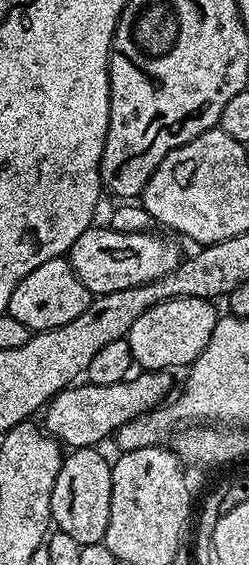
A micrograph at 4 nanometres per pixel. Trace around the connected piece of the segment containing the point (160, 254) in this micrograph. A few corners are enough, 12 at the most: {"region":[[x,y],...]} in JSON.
{"region":[[91,228],[68,261],[91,295],[172,272],[173,237]]}

